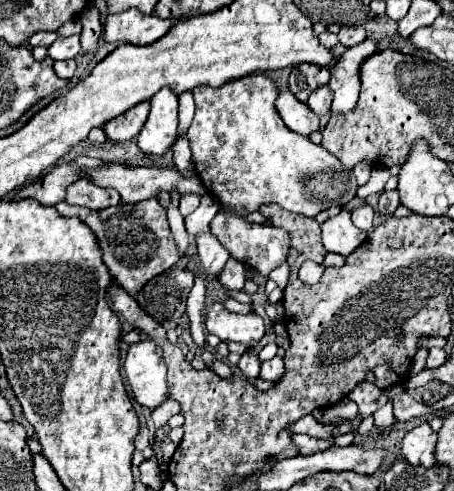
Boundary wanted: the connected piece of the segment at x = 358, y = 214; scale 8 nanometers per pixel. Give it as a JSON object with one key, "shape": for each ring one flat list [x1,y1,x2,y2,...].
{"shape":[[368,204,362,206,362,208,356,208,356,210,352,212,352,222,354,222,360,230,364,230,364,232,372,230,372,220,374,220,374,210,372,210]]}

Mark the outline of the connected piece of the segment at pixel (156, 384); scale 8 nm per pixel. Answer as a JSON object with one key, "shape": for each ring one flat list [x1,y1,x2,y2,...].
{"shape":[[152,340,130,344,124,370,138,404,152,410,166,400,166,364,162,360,162,348]]}

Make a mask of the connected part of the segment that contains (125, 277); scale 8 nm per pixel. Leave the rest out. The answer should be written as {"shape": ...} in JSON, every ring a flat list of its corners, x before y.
{"shape":[[156,198,142,200,136,204,118,204,112,208,98,210,98,212,84,210,78,206,68,206,68,202,64,202,64,200,58,202,54,208,62,216,76,216,76,218,84,220,84,224,88,228,92,228,92,232,96,234,98,244,102,248,104,264,112,272,112,278,130,296,136,296,148,280,166,272,180,260,178,248,172,240,172,232,170,232,168,220,166,220,166,210,160,206,160,202]]}

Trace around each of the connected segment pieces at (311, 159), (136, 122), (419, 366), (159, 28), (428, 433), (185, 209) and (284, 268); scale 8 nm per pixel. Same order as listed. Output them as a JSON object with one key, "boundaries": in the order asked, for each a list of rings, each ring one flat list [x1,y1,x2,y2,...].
{"boundaries":[[[248,74,224,84,222,88,200,86,194,88,192,94,196,100,196,114,188,128,192,162,206,190,212,192,220,202,248,212,258,210,258,206,266,202,274,202,284,210,316,216,330,206,346,206,356,196,358,184,350,168,336,160,334,154,324,150,322,144,314,144,308,136,296,134,284,126,274,108,278,90,264,74]],[[140,102,132,110,120,114,118,118,112,118,112,122,104,124,106,138,112,142,126,142,136,138,146,122,148,110,150,110,150,102]],[[424,348,414,354,414,358,412,358,412,362,410,362,410,372,408,372,408,376,414,376,414,374,418,374,418,372,422,372,422,370,426,368,426,354,428,354,428,350,424,350]],[[136,8,120,14,112,14,104,22,106,42,128,42,128,44,152,44,162,38,172,28,172,20,162,20,158,16,146,16]],[[428,422,412,428,402,444,400,444,400,458,412,466,434,466,434,446,436,446,436,432,430,428]],[[196,194,182,196,180,198,180,214,182,216,188,216,190,212,194,212,198,208,198,204,200,204,200,196,196,196]],[[282,264,282,266,278,266,276,270,272,270,272,272,270,272,270,280,274,280,280,290,284,290,284,286,286,286,286,282,288,282,288,264]]]}

